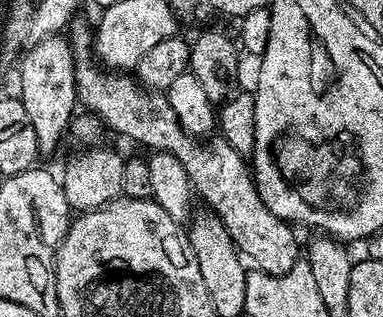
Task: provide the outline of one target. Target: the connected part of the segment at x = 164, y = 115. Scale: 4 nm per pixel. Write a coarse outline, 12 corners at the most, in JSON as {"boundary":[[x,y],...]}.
{"boundary":[[71,46],[78,102],[104,128],[175,155],[256,272],[287,275],[294,226],[261,202],[220,135],[198,143],[168,96]]}

